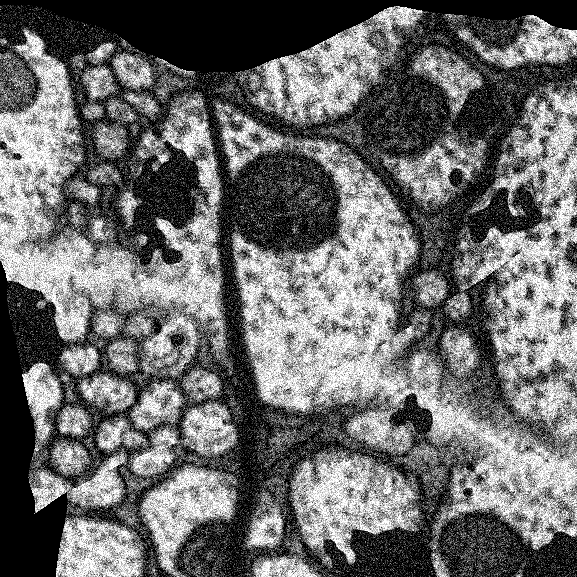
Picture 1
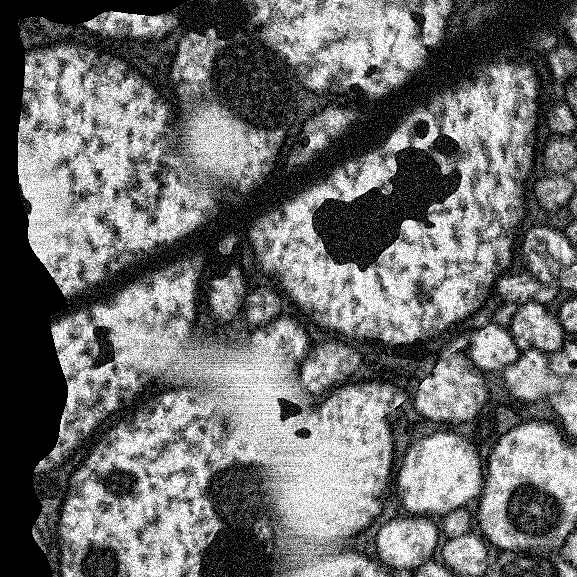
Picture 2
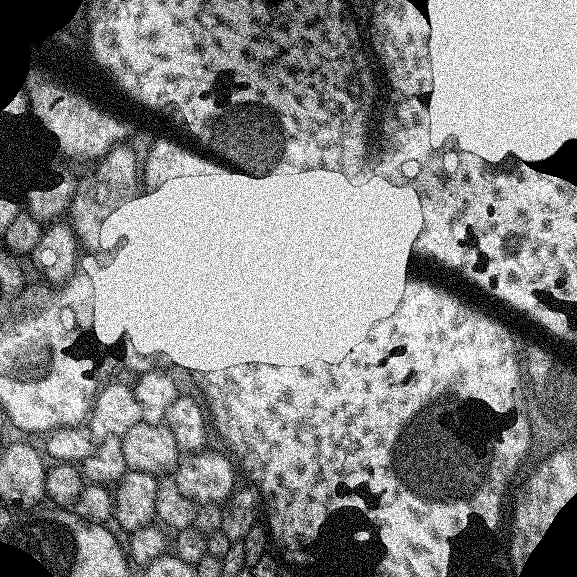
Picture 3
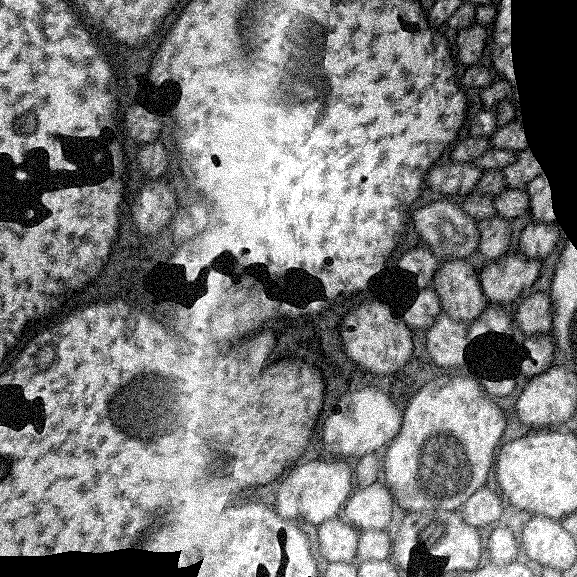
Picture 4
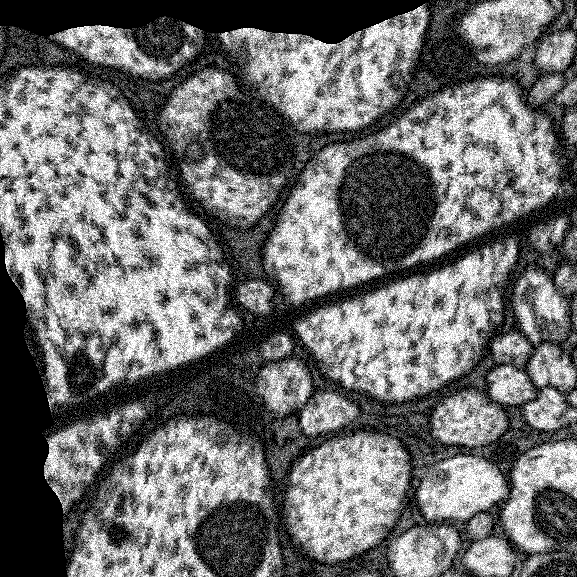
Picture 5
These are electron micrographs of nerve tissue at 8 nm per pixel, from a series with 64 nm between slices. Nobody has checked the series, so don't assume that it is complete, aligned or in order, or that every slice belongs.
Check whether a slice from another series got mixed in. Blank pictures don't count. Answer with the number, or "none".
none

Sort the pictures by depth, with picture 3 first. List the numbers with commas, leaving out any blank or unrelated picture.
3, 4, 1, 5, 2

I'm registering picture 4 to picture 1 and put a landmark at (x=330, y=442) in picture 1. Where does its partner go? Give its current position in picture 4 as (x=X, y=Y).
(x=286, y=356)

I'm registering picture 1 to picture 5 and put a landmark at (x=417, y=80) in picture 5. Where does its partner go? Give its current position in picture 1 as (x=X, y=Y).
(x=233, y=88)

